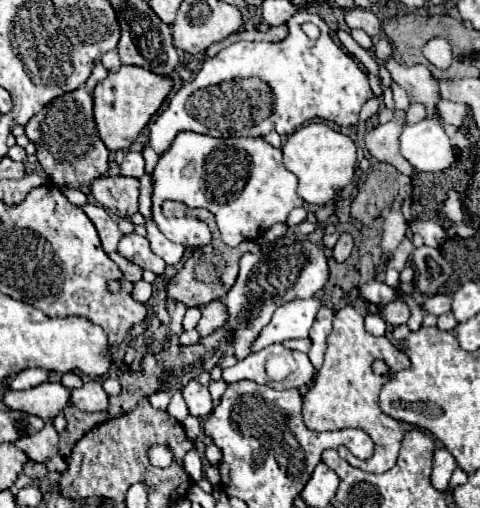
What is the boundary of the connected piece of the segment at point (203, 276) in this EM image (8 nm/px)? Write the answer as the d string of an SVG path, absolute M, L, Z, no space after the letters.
M213 233L211 243L207 247L199 249L197 253L193 253L185 261L183 269L169 281L169 285L167 285L167 299L181 301L187 307L203 307L209 301L213 301L217 297L223 297L233 287L233 283L237 279L241 255L243 253L253 253L253 251L259 251L259 245L253 243L253 241L243 241L237 247L229 247L219 237L215 239L215 233Z

